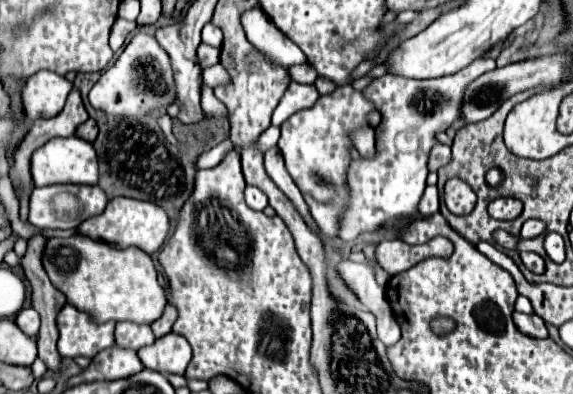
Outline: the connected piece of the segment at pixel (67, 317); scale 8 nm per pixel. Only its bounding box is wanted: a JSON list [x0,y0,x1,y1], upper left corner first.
[56,304,116,358]

